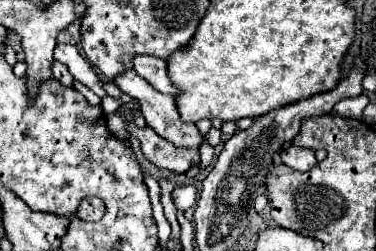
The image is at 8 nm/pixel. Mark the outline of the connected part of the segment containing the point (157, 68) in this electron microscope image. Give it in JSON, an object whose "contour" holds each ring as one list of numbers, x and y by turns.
{"contour":[[135,56,133,58,133,70,141,78,145,78,161,94,179,96,179,88,169,80,167,62,165,60,159,60,155,56]]}

